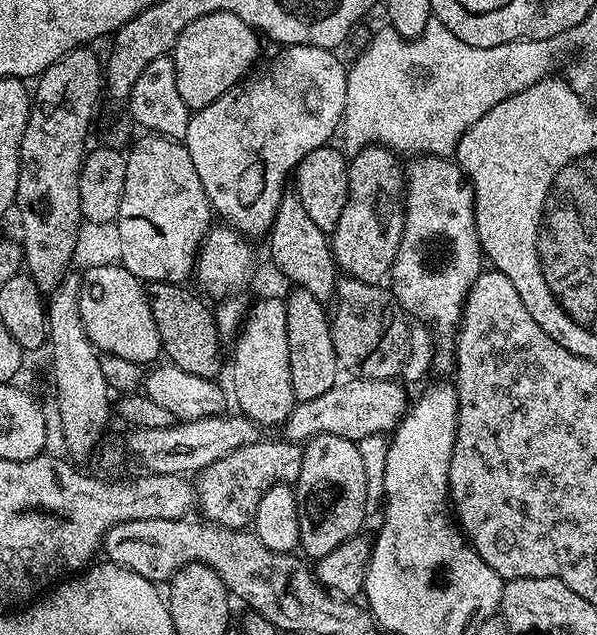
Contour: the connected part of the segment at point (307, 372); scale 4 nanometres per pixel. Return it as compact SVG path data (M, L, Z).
M296 287L292 291L289 297L283 298L286 307L288 366L290 387L294 391L297 402L302 402L318 399L318 395L330 391L330 387L337 384L338 362L334 351L330 313L325 302L316 299L309 290Z

